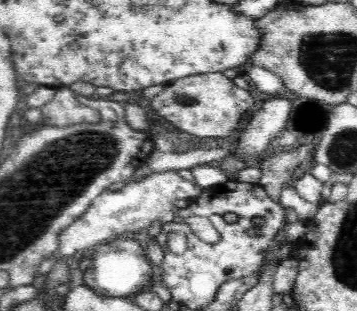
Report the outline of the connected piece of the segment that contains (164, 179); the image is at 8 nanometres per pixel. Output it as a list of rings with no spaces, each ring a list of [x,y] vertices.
[[[169,170],[160,173],[152,173],[137,181],[131,181],[120,190],[106,192],[98,195],[87,211],[65,232],[61,233],[61,244],[53,257],[43,260],[38,271],[39,277],[44,278],[50,269],[63,258],[70,258],[77,251],[91,252],[101,242],[111,241],[119,235],[133,235],[142,229],[147,229],[153,221],[159,221],[161,225],[173,221],[174,203],[177,199],[189,199],[197,197],[203,191],[201,185],[197,185],[179,176],[177,170]]]

